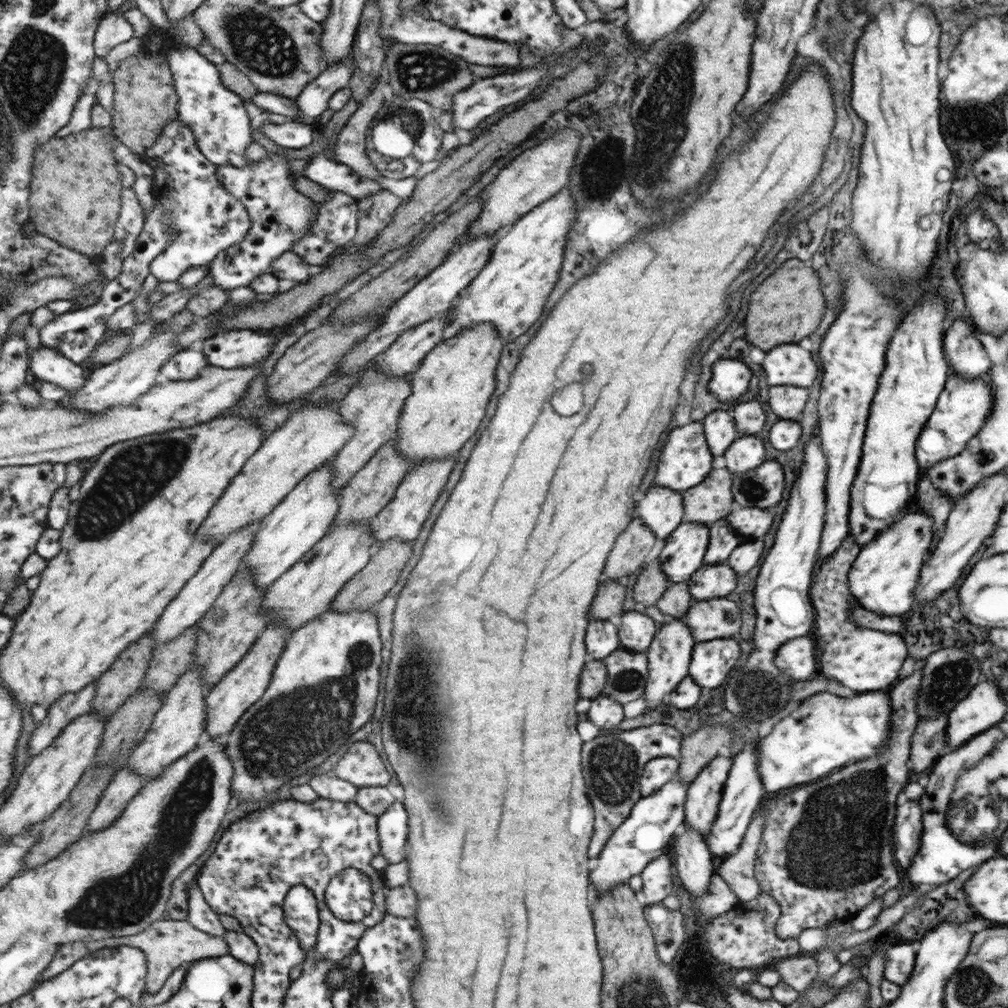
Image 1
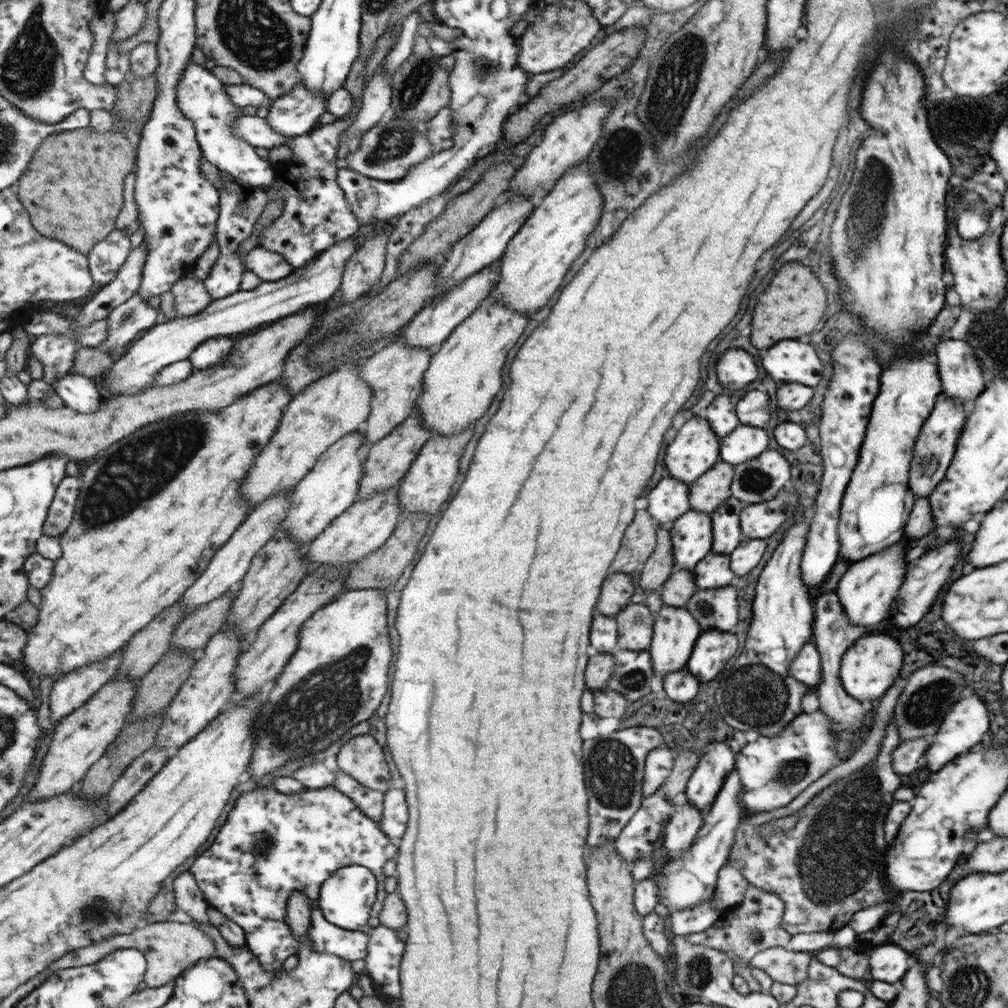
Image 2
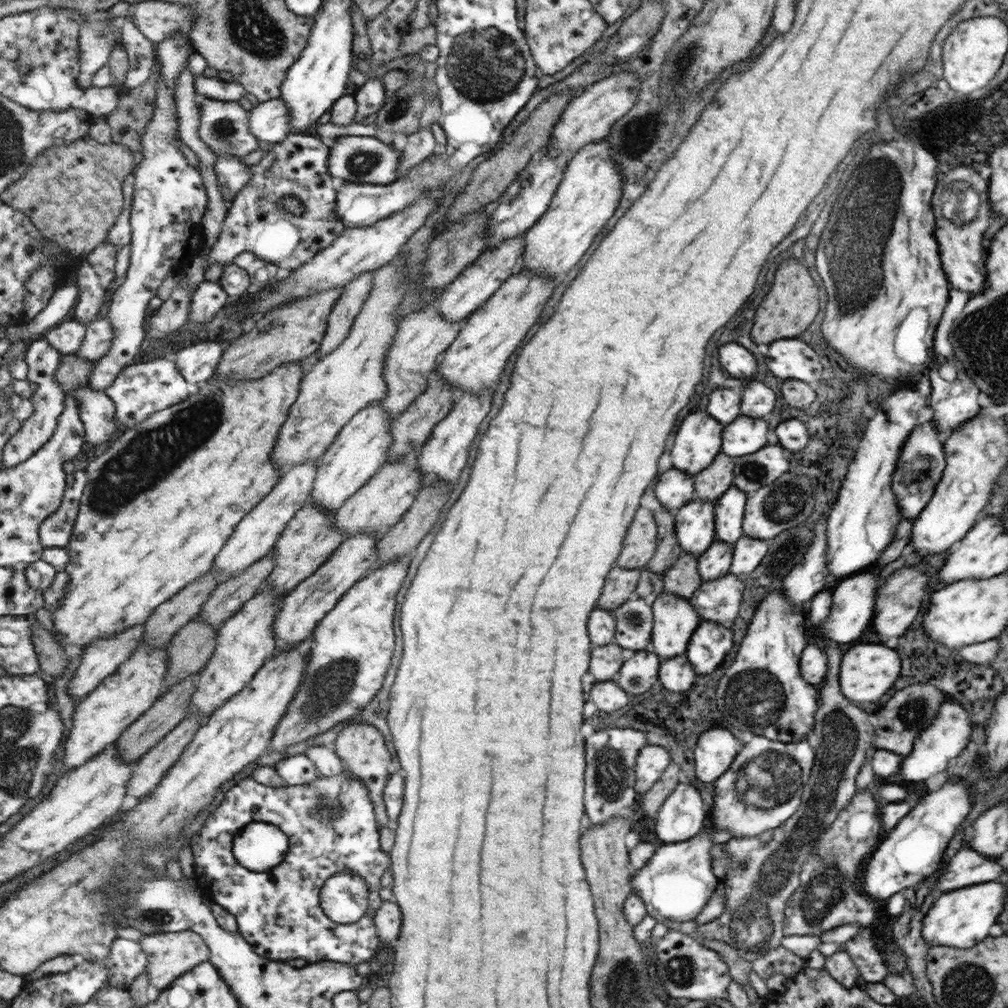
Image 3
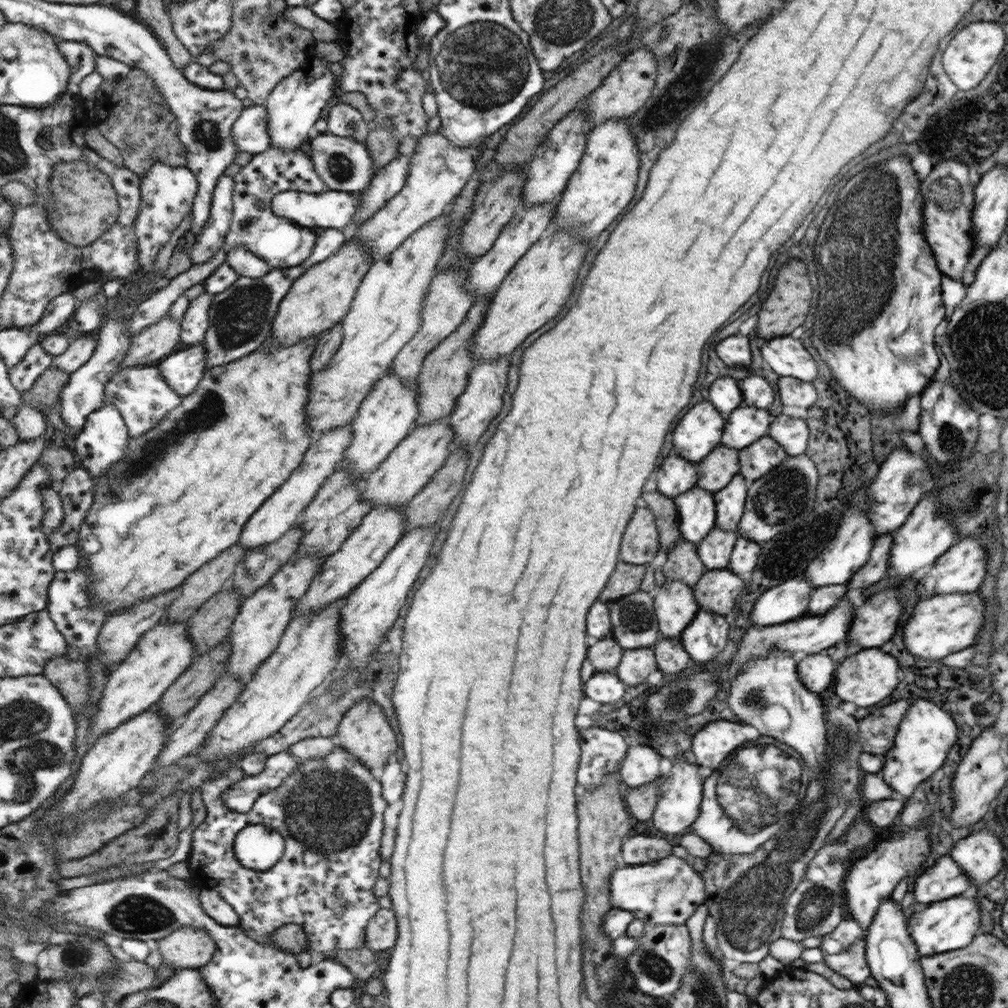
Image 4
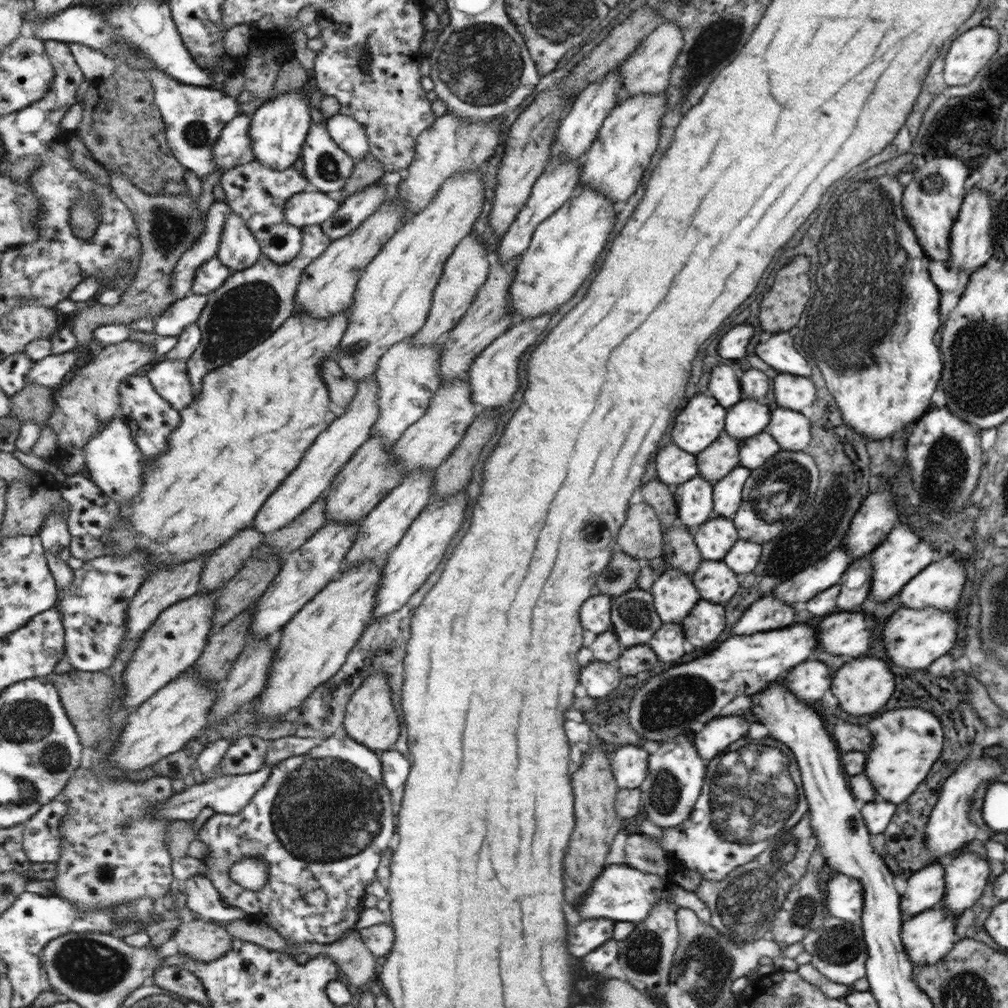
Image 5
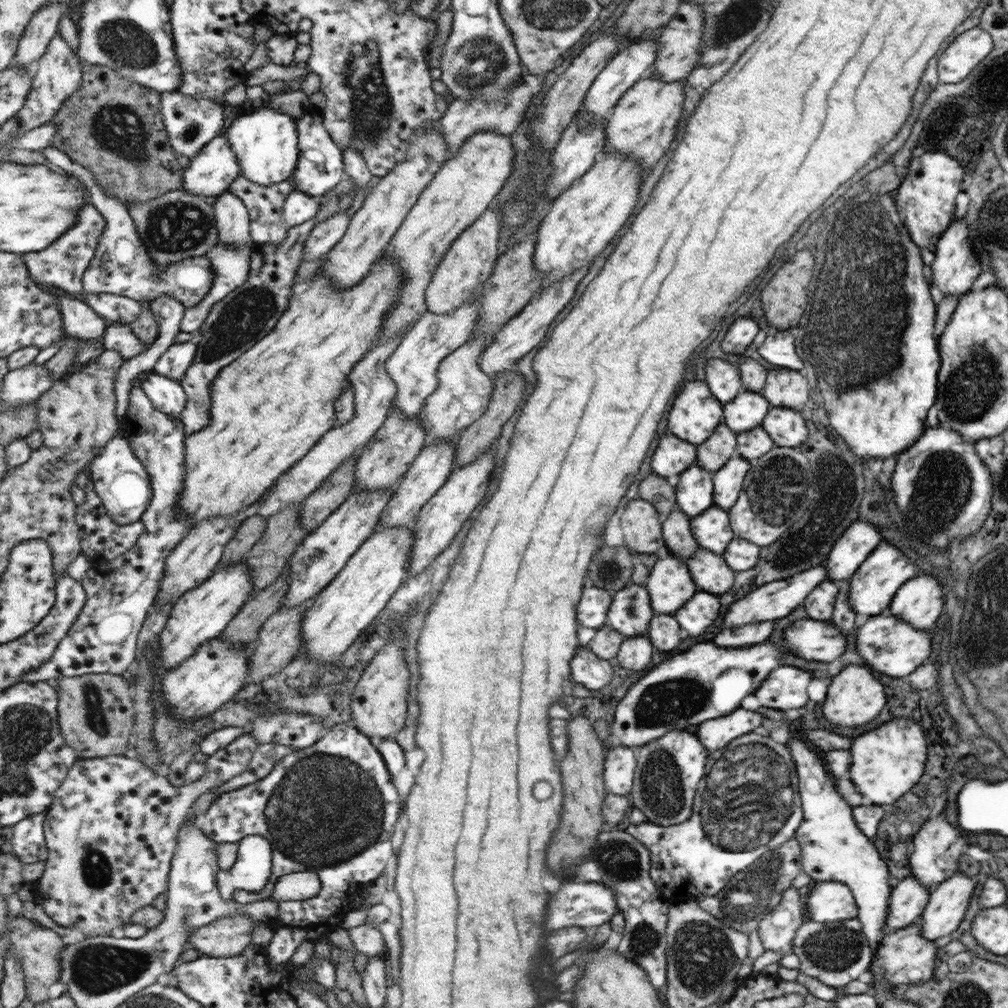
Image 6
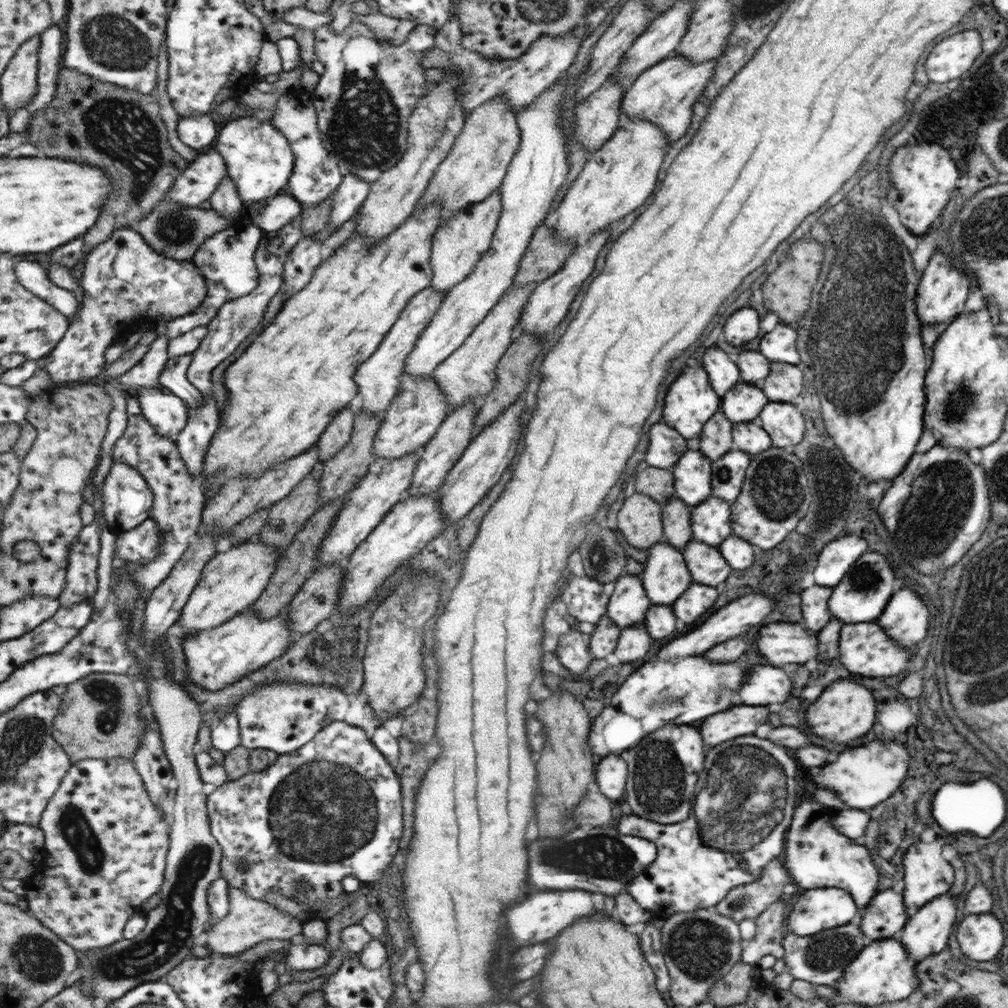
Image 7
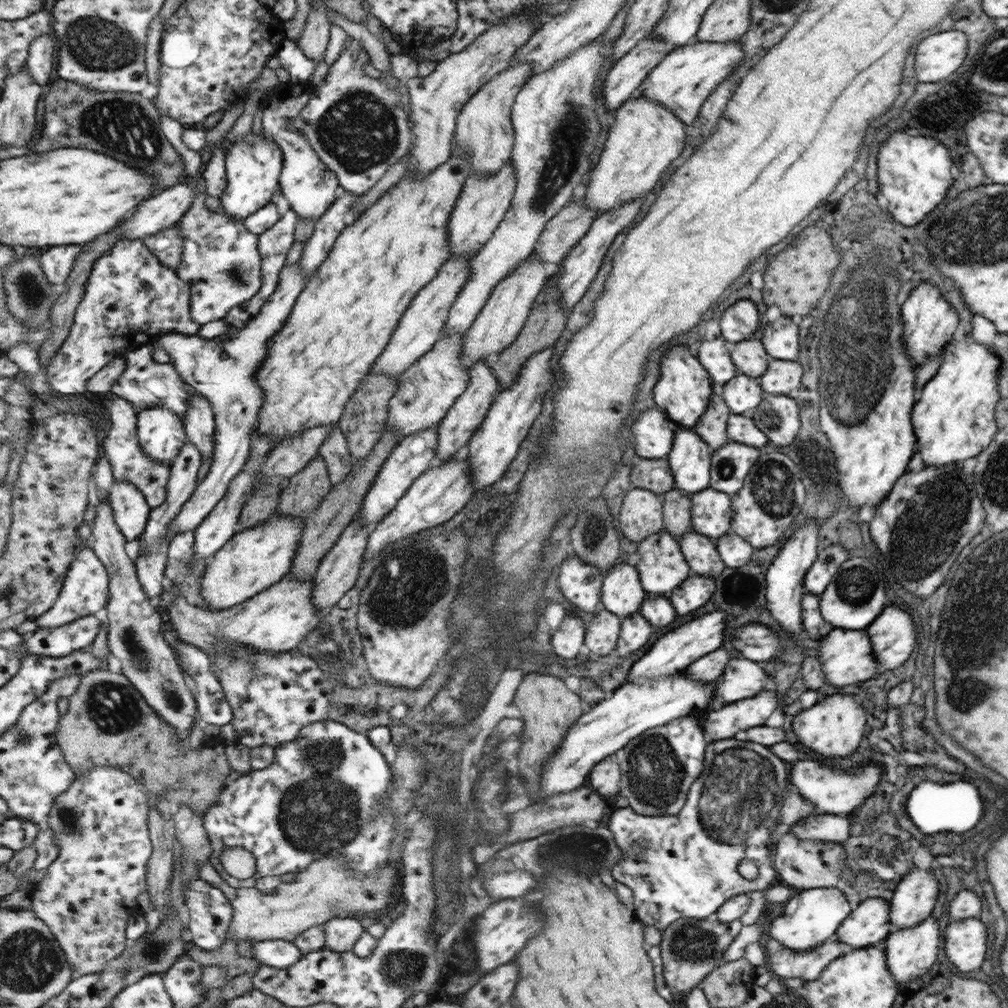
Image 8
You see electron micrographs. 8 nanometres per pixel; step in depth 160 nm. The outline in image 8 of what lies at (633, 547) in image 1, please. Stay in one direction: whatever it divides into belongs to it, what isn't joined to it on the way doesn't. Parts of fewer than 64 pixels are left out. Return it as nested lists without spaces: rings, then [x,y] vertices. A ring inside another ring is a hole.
[[[630,487],[621,501],[618,519],[621,534],[636,543],[661,531],[661,502],[657,494]]]

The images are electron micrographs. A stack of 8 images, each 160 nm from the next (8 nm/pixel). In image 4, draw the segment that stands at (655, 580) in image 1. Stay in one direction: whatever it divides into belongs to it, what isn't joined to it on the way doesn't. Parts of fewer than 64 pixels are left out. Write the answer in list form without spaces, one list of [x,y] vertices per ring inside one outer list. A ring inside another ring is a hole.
[[[644,492],[641,495],[645,504],[654,512],[656,516],[656,525],[660,532],[660,543],[663,557],[674,544],[679,542],[679,530],[677,530],[677,514],[673,499],[662,495],[660,492]]]

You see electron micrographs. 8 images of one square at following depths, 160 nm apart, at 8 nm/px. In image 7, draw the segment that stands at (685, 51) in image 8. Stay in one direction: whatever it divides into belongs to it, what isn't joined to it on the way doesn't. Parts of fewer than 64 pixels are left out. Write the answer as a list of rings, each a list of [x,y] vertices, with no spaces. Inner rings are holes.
[[[674,53],[640,72],[629,87],[624,90],[619,112],[621,119],[645,120],[665,133],[666,140],[677,140],[685,134],[692,117],[691,107],[697,97],[707,88],[714,72],[714,61],[694,63]]]

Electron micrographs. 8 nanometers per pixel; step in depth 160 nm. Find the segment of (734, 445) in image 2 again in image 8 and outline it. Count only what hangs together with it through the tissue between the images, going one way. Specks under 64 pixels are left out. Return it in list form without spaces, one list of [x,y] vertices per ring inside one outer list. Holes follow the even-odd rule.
[[[735,376],[723,385],[723,399],[731,409],[731,414],[740,414],[755,408],[764,393],[759,386],[758,379],[747,376]]]

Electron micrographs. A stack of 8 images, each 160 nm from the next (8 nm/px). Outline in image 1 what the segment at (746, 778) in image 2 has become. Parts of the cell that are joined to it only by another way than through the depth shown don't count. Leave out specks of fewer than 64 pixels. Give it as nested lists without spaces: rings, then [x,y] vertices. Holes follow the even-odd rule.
[[[871,691],[859,696],[839,697],[827,692],[817,692],[801,701],[796,710],[781,718],[771,731],[756,742],[756,770],[765,794],[773,796],[779,790],[805,785],[831,773],[833,768],[853,764],[878,755],[888,743],[891,719],[893,716],[888,692]]]

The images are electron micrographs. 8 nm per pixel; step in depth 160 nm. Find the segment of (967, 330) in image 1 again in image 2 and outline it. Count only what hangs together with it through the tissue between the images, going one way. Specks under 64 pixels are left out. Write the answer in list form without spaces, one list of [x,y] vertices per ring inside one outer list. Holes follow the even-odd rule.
[[[963,338],[941,339],[934,348],[940,372],[941,394],[969,407],[984,390],[980,361]]]

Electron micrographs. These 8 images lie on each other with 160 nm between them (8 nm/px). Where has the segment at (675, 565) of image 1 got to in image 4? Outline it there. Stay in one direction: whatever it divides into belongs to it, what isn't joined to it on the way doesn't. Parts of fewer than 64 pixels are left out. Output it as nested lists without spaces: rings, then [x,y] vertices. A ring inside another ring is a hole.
[[[697,486],[677,495],[677,508],[681,508],[681,536],[686,541],[697,544],[707,536],[716,512],[713,512],[713,499],[715,496],[709,494],[709,490]]]

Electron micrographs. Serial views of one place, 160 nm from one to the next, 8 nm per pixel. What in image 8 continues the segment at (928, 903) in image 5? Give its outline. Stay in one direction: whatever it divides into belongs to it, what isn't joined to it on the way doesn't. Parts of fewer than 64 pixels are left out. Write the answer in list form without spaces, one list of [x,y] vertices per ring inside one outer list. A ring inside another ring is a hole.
[[[867,898],[853,908],[834,937],[853,949],[859,949],[865,948],[861,944],[873,945],[882,942],[889,932],[888,901]]]

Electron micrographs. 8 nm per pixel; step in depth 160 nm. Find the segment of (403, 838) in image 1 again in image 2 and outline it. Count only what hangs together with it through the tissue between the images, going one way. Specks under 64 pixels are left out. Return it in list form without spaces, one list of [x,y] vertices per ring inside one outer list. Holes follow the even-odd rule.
[[[404,790],[384,792],[380,828],[389,838],[400,838],[407,830],[408,807]]]

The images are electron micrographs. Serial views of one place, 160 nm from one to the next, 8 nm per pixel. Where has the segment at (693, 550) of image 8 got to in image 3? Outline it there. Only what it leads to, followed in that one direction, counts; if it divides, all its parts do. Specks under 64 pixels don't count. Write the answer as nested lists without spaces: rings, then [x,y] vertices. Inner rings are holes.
[[[728,572],[721,578],[701,584],[688,601],[693,609],[697,608],[697,612],[701,612],[701,621],[729,624],[739,612],[741,592],[743,584]]]

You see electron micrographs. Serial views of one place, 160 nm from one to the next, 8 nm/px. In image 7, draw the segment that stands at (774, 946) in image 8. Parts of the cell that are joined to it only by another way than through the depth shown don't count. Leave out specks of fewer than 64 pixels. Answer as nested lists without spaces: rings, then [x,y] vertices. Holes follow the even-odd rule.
[[[851,923],[828,928],[811,936],[795,936],[792,932],[788,932],[783,940],[784,956],[782,959],[786,972],[795,980],[804,980],[812,985],[830,986],[835,984],[841,975],[844,975],[845,967],[867,944],[869,940],[860,931],[859,925]]]

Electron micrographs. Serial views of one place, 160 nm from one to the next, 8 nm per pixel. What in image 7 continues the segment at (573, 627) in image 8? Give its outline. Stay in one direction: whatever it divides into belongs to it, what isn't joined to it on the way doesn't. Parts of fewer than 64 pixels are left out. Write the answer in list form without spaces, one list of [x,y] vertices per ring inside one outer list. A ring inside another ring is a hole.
[[[570,629],[569,634],[559,636],[557,647],[554,650],[559,664],[566,668],[570,674],[581,676],[583,669],[592,659],[591,652],[587,650],[590,636]]]

